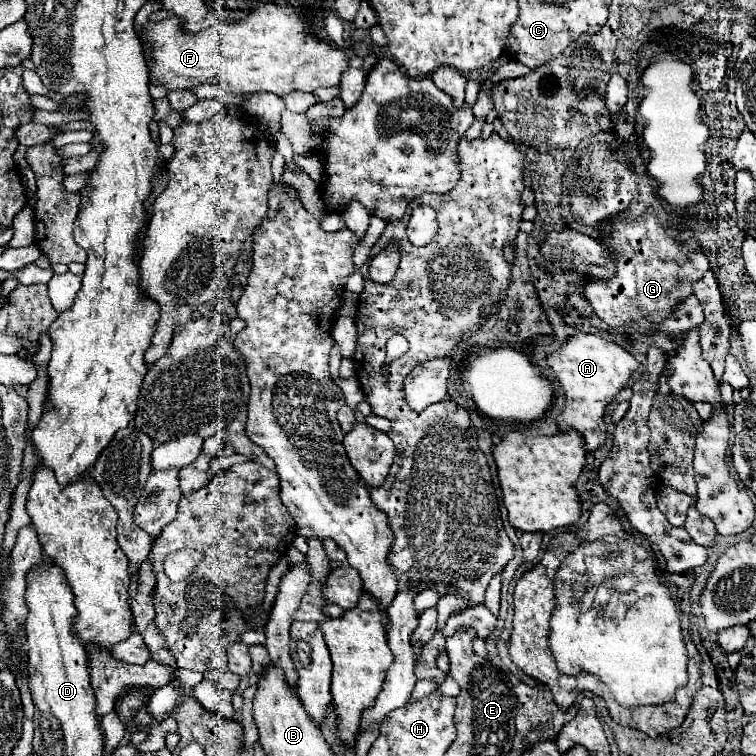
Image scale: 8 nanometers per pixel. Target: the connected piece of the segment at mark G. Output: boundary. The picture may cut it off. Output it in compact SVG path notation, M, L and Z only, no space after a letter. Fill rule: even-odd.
M649 210L643 220L629 220L629 222L617 220L617 222L613 222L611 234L607 234L605 240L609 240L617 246L617 254L613 256L617 262L617 274L611 280L591 280L585 286L587 300L591 302L597 316L605 324L627 326L627 328L637 330L639 334L655 336L659 324L663 322L661 318L669 316L671 308L675 308L675 304L681 304L683 300L687 300L687 296L693 294L693 282L703 278L703 274L709 270L709 262L707 262L705 254L701 252L697 242L687 242L687 246L683 246L683 244L677 244L671 236L667 236L665 230L657 224L653 210ZM643 318L647 318L651 322L651 326L639 326L639 322Z

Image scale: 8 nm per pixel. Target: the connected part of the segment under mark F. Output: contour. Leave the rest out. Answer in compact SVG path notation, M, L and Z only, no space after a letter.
M261 4L247 16L235 24L213 24L211 28L189 34L183 32L183 20L177 16L149 22L143 30L143 54L149 68L149 84L163 86L171 90L191 90L201 84L215 84L223 92L233 94L255 94L255 92L271 92L275 96L287 96L293 90L315 92L321 86L339 86L341 74L349 68L347 54L331 44L321 42L317 36L309 32L307 16L301 8L293 6L277 6L277 4Z

